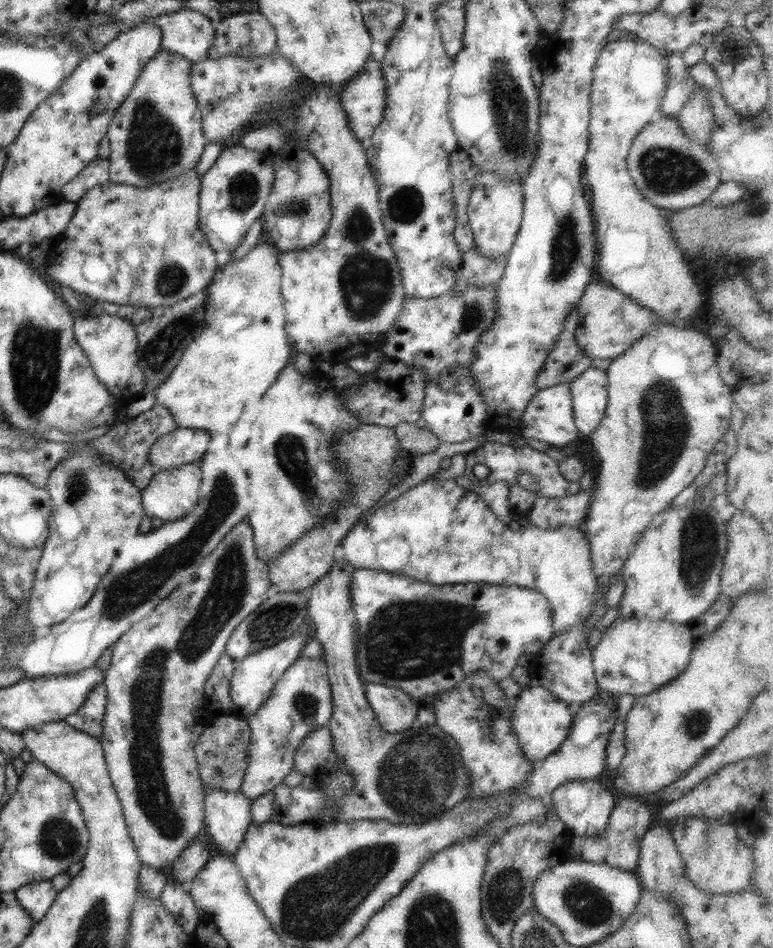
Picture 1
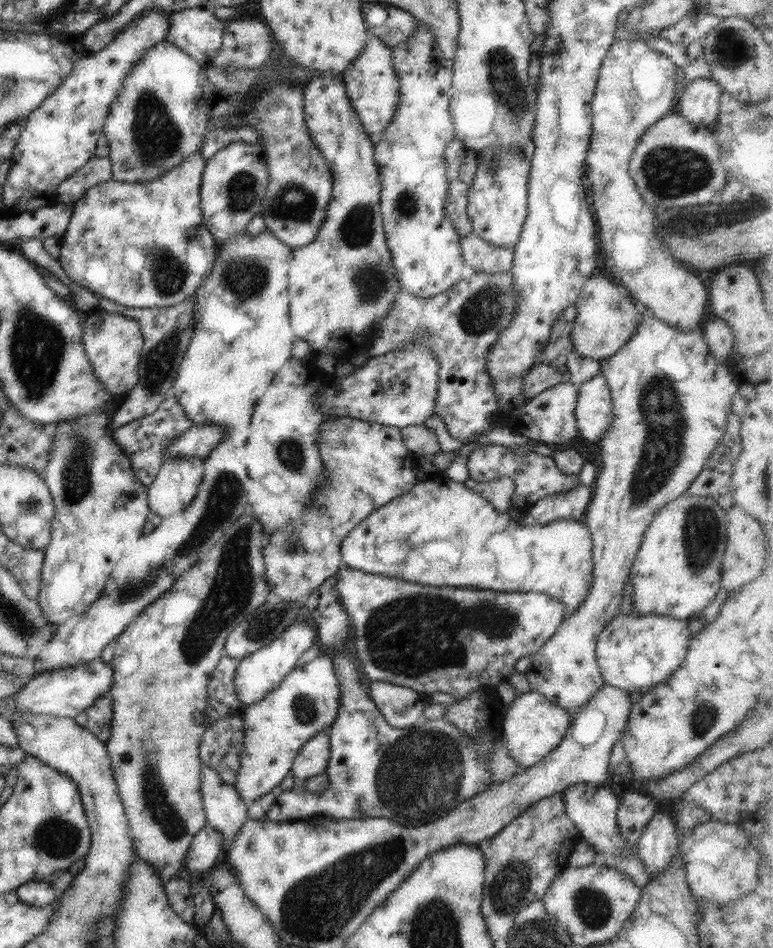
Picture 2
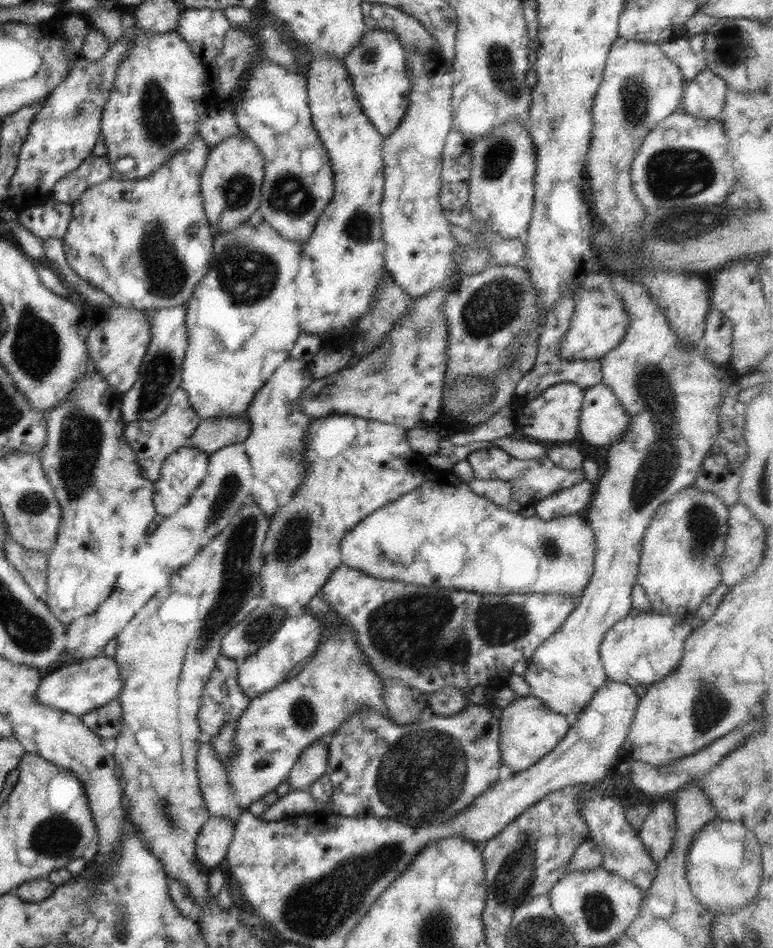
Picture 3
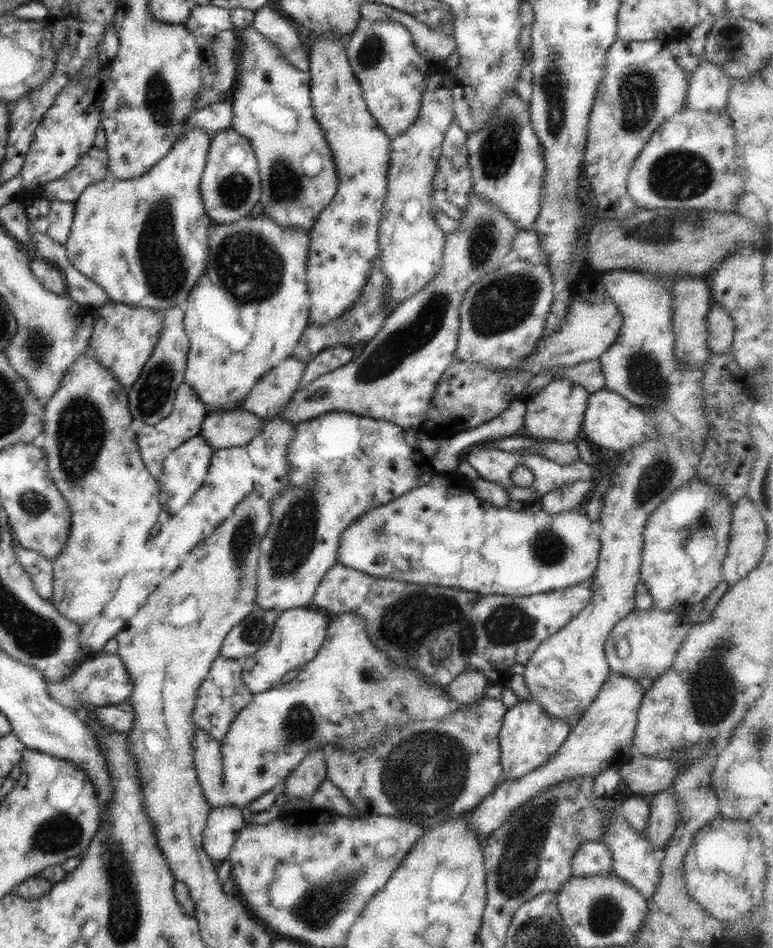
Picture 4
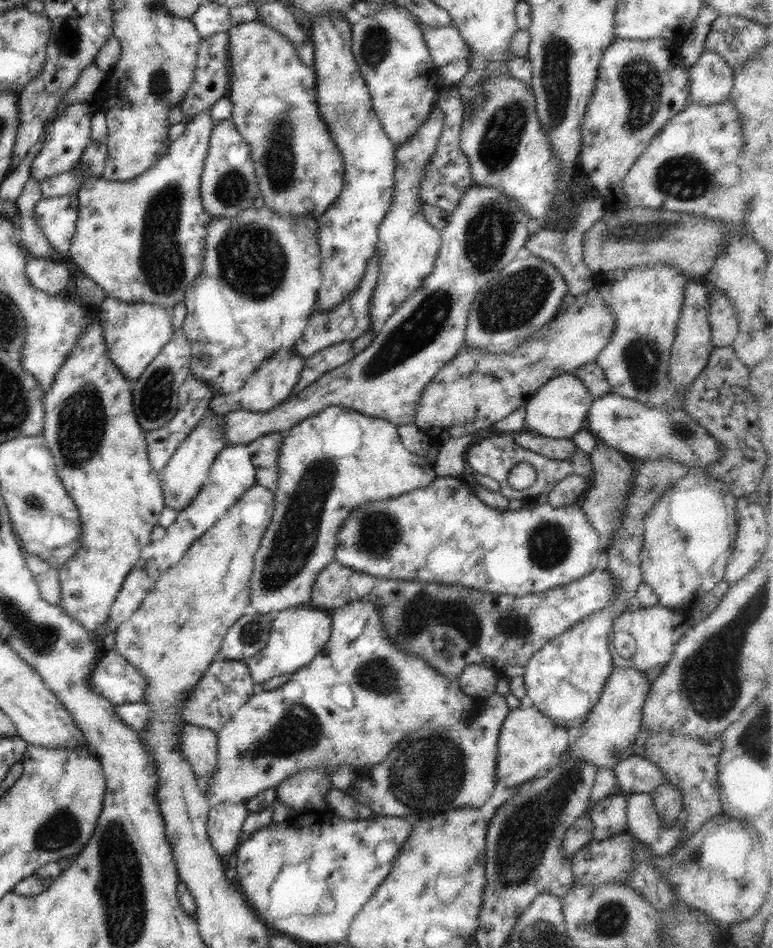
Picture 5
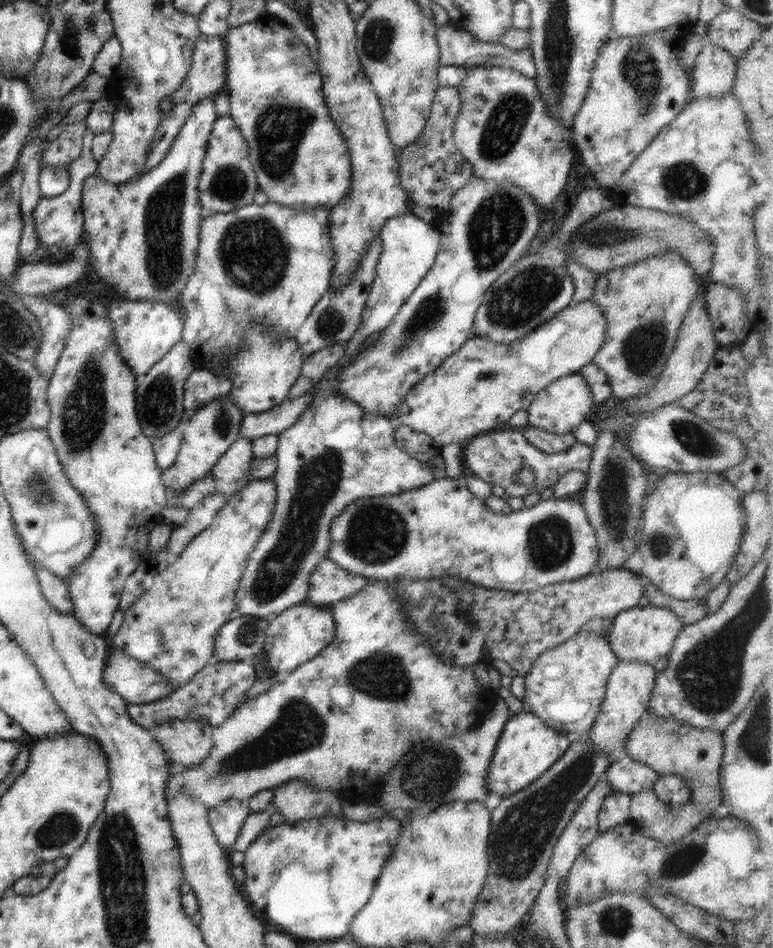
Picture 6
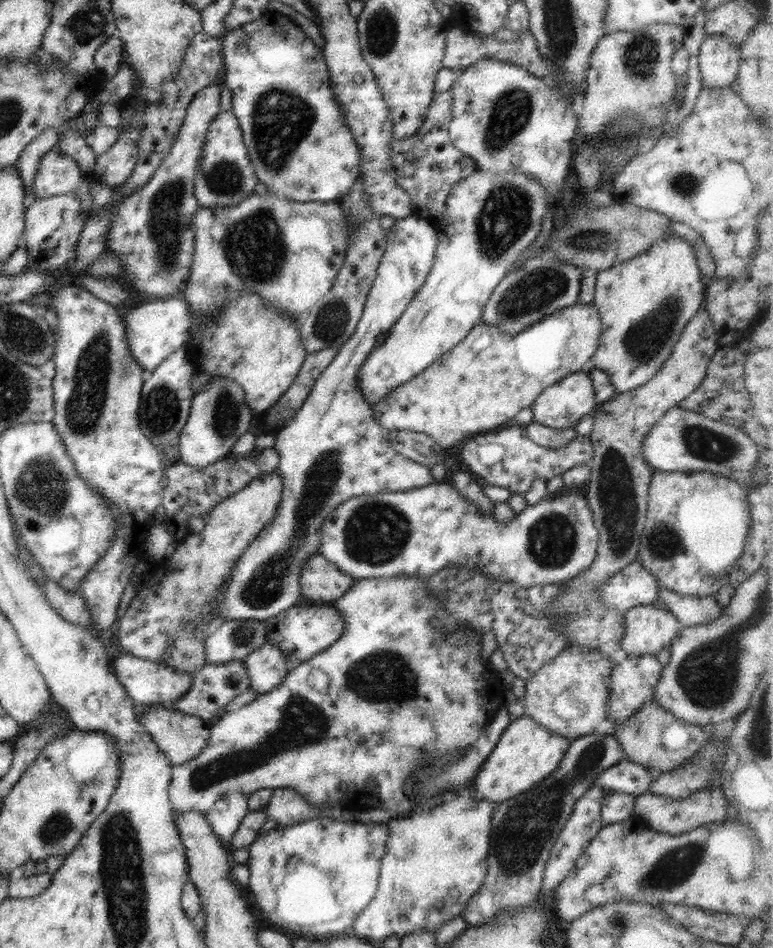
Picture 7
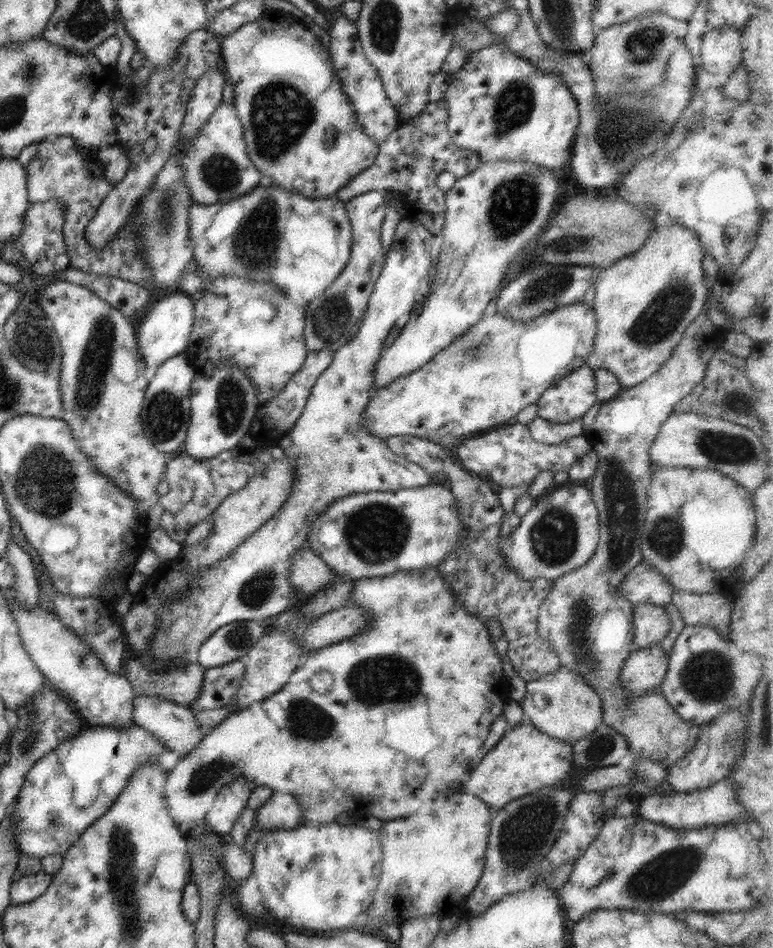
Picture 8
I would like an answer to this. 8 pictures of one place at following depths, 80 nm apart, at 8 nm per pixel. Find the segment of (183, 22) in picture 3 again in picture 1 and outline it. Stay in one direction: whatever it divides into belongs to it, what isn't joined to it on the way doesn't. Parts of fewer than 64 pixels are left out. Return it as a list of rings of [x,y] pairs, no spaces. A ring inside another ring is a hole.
[[[190,9],[160,14],[148,20],[162,31],[161,50],[167,50],[197,63],[209,58],[216,24],[206,15]]]

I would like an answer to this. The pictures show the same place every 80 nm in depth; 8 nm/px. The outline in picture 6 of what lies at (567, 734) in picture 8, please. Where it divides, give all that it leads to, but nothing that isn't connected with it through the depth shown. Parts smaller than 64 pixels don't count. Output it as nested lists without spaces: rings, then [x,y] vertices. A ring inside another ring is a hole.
[[[582,631],[566,642],[545,650],[525,674],[524,702],[556,732],[584,732],[592,728],[600,705],[606,698],[608,677],[618,657],[600,631]]]

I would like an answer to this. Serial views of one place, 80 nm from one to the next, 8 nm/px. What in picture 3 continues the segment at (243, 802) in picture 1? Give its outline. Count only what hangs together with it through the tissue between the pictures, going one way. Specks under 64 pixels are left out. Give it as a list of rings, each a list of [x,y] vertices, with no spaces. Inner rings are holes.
[[[204,737],[201,741],[196,762],[199,774],[199,787],[210,816],[223,816],[223,818],[229,818],[229,820],[237,824],[242,813],[242,808],[231,795],[227,770],[218,760],[216,751],[209,744],[207,737]]]

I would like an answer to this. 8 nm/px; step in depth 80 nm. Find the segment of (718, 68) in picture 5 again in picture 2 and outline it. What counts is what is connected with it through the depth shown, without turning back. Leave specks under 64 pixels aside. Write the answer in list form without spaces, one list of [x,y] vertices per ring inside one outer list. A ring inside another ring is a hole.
[[[712,78],[690,81],[676,104],[676,111],[693,126],[713,127],[720,114],[721,88]]]

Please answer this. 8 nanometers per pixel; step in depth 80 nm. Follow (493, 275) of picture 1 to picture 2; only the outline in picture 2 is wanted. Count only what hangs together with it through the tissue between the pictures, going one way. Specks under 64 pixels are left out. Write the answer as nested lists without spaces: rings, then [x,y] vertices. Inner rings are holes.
[[[474,231],[459,237],[465,264],[476,272],[500,274],[512,268],[514,247],[494,246],[480,238]]]

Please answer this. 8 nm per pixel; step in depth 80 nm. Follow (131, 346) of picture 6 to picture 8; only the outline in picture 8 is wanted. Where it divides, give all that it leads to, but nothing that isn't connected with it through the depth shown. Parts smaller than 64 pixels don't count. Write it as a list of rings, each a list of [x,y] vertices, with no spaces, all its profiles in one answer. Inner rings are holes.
[[[180,291],[163,296],[154,306],[148,307],[145,313],[134,321],[137,331],[137,349],[144,359],[145,368],[148,370],[147,378],[152,380],[155,370],[169,358],[182,354],[187,348],[189,336],[194,324],[195,304],[193,300]]]

